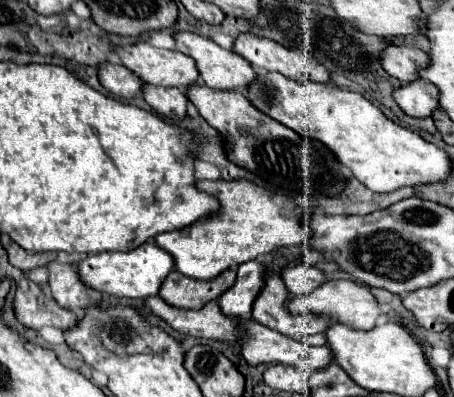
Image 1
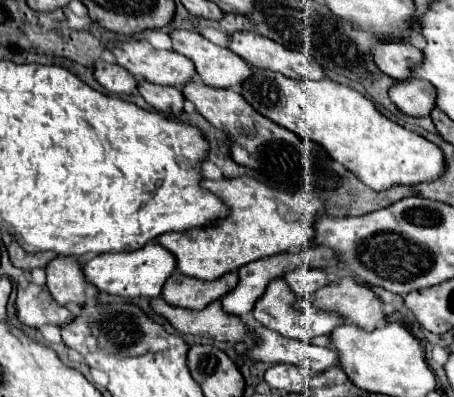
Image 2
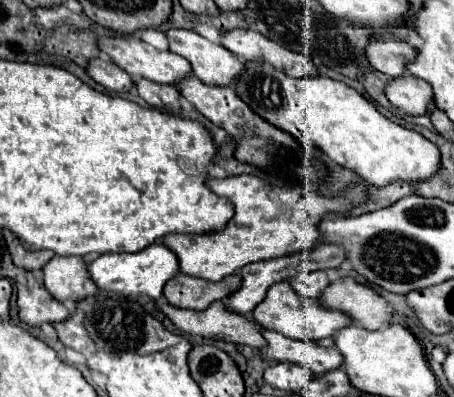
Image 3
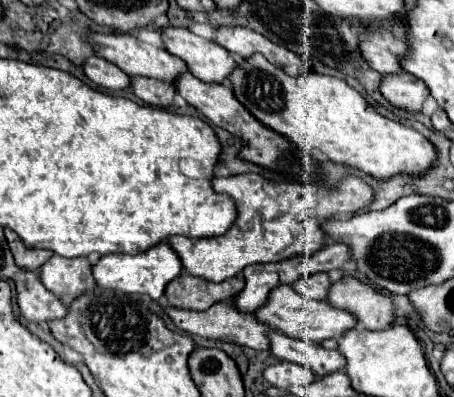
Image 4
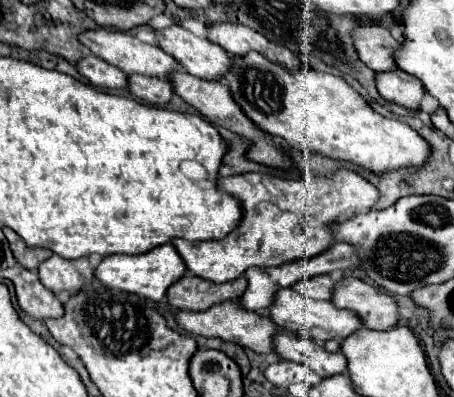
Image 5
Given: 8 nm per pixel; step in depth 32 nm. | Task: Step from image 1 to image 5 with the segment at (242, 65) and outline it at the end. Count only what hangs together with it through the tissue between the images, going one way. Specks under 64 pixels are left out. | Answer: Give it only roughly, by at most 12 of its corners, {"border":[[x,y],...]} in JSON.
{"border":[[182,26],[156,30],[160,48],[186,72],[220,80],[232,68],[224,48]]}

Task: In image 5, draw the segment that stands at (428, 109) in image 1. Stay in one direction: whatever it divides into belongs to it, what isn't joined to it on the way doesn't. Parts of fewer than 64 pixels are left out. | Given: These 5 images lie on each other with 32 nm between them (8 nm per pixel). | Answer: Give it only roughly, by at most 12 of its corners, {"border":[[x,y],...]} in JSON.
{"border":[[400,70],[378,74],[384,100],[420,110],[426,88]]}

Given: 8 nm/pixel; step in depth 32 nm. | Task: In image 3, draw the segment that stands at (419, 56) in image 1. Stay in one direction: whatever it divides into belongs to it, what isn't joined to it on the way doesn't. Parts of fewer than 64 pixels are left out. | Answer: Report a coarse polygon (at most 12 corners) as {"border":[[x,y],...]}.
{"border":[[392,34],[374,36],[368,60],[388,78],[404,76],[414,46]]}

